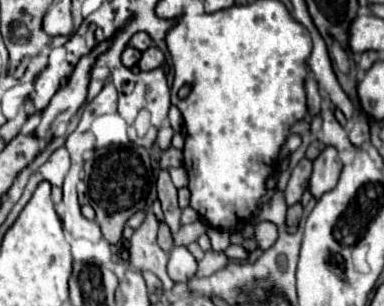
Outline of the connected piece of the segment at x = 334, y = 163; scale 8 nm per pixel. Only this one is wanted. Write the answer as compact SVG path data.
M325 146L325 150L313 160L313 176L309 180L309 188L315 198L329 192L337 184L339 174L341 174L341 166L343 164L341 164L337 148Z

